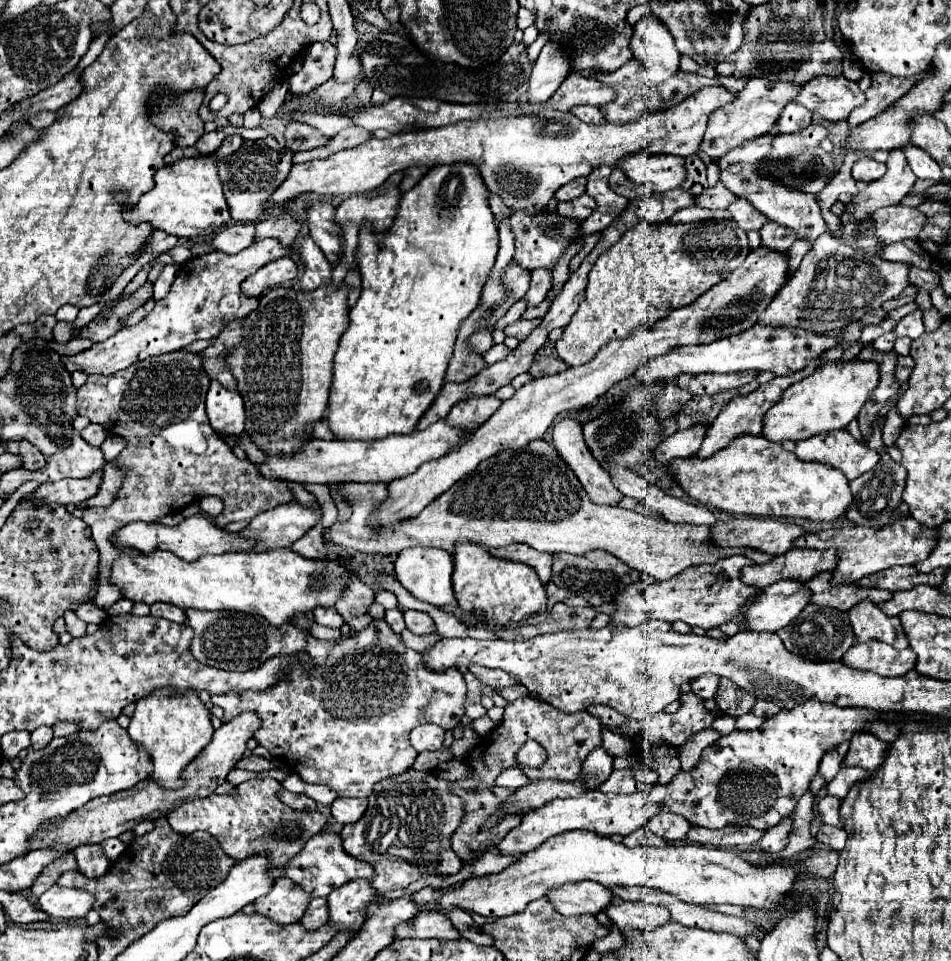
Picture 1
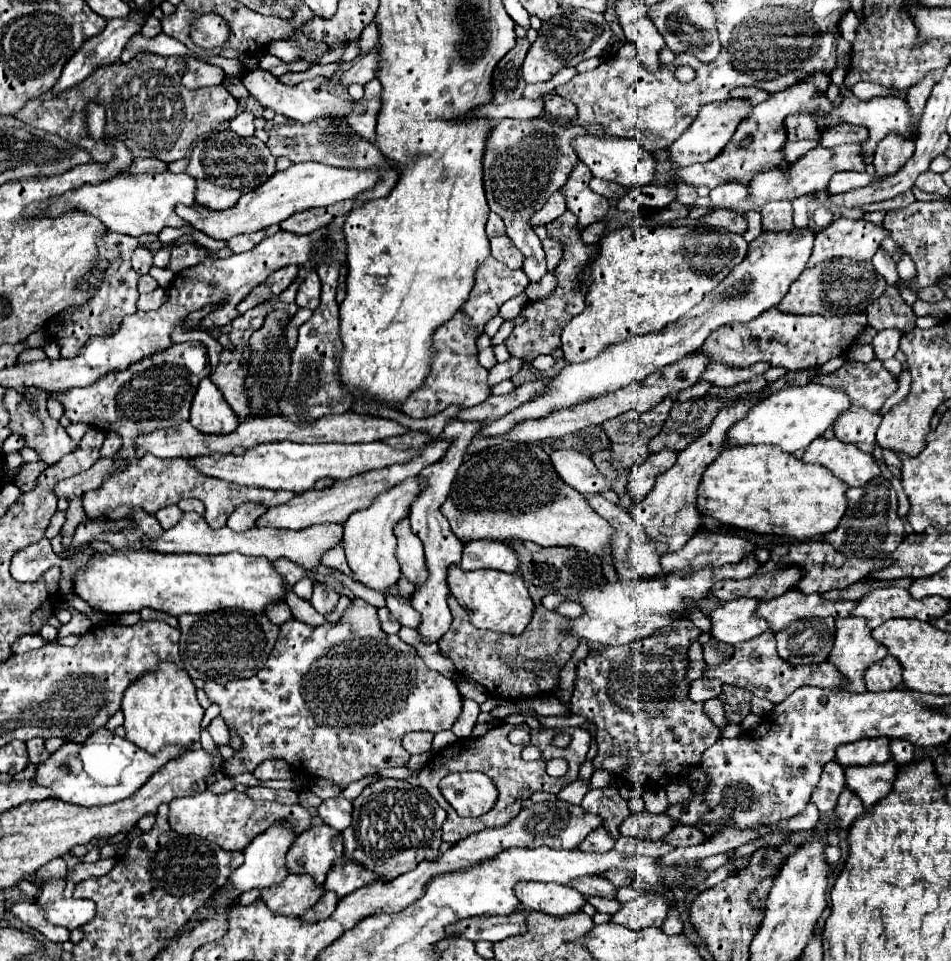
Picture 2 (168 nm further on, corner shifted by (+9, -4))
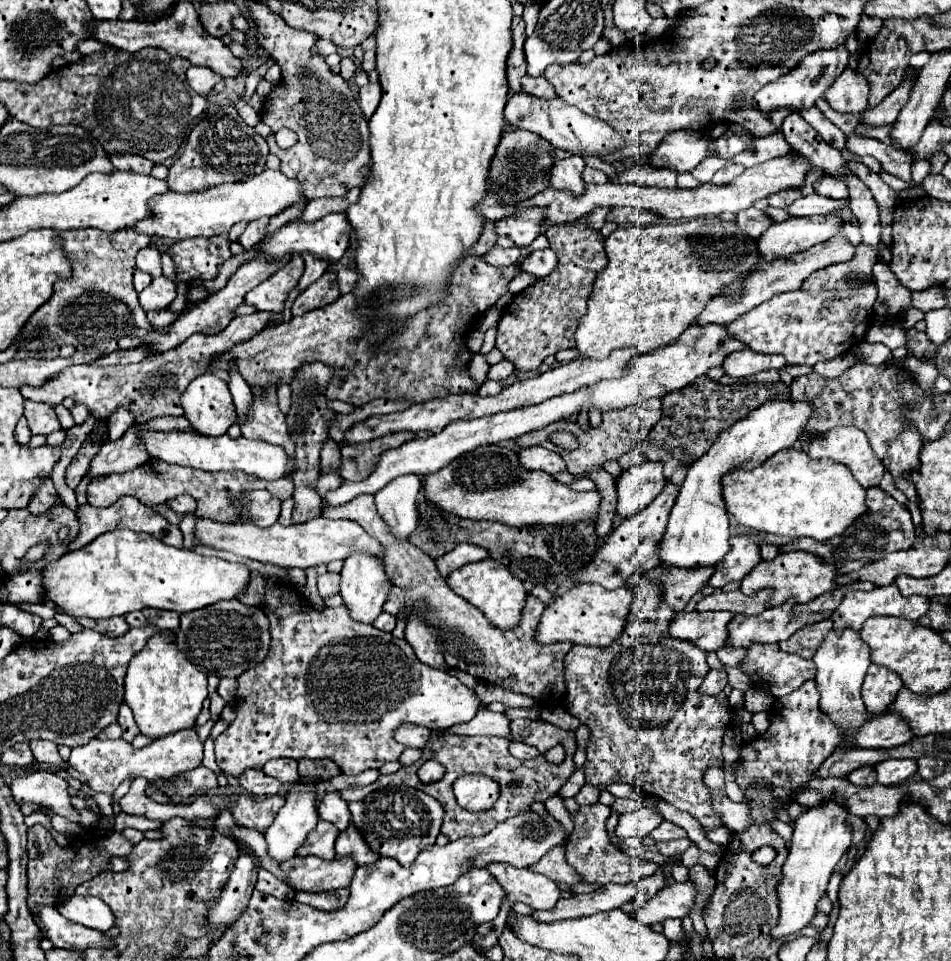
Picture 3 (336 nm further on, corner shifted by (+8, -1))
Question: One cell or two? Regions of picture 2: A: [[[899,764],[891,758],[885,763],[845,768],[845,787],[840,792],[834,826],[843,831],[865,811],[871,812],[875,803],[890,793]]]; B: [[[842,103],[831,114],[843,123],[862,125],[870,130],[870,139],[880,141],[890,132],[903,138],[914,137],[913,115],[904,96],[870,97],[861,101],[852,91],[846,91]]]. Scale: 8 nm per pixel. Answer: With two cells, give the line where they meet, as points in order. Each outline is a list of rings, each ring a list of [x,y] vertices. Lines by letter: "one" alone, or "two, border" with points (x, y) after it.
A: two, border (845, 787), (857, 796), (865, 810)
B: one

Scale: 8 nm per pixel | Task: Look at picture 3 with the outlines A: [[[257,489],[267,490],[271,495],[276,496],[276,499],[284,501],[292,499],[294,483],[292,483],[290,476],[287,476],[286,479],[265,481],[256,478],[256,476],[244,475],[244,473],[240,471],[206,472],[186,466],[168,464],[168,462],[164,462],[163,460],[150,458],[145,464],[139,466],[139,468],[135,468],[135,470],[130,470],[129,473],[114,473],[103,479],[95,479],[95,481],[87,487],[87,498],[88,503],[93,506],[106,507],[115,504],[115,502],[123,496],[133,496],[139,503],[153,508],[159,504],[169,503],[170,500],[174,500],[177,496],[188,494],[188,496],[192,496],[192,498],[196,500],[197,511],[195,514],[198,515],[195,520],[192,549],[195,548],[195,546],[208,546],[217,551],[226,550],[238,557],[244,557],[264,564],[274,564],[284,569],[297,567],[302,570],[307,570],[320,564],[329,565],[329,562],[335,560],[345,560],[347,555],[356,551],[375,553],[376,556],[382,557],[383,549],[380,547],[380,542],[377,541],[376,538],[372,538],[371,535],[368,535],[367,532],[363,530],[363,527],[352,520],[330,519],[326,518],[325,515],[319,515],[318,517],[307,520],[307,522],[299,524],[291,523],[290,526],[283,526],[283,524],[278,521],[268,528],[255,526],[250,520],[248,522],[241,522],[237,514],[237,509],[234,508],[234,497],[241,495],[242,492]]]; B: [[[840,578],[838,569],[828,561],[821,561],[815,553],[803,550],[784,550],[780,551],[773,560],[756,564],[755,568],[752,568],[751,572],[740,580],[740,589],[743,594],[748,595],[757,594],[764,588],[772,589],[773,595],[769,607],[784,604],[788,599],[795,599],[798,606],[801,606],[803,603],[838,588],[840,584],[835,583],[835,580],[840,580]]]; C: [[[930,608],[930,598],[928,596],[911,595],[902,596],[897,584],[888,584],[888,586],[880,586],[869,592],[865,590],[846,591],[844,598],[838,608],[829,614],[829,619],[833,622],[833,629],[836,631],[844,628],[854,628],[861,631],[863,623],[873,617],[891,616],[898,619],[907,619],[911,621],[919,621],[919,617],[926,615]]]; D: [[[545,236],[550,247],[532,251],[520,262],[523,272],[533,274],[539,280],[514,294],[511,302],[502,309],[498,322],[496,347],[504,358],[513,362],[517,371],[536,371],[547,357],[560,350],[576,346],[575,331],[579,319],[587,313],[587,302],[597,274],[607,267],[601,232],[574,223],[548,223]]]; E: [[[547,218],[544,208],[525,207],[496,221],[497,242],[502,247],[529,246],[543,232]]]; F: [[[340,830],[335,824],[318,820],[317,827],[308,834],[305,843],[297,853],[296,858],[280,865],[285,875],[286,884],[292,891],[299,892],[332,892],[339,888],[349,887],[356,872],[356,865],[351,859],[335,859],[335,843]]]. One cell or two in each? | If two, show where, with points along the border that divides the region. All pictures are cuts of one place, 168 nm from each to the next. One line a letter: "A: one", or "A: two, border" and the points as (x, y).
A: two, border (198, 517), (205, 516), (229, 523), (239, 521)
B: one
C: one
D: two, border (550, 248), (557, 253), (558, 261), (553, 271), (539, 279)
E: one
F: two, border (297, 856), (315, 855), (325, 860), (334, 859)

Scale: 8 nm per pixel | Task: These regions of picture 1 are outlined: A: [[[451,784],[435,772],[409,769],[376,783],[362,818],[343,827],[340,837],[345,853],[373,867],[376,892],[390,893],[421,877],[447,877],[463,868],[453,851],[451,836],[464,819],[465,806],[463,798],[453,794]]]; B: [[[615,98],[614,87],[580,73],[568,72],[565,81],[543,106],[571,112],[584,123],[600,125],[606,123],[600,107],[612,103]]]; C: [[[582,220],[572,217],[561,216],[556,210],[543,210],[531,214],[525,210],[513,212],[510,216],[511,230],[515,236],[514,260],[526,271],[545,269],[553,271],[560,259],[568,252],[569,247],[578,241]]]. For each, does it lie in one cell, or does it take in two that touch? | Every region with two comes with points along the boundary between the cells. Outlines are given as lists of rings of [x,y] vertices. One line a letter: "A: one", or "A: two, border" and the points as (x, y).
A: one
B: two, border (599, 108), (591, 104), (578, 104), (570, 111)
C: one

